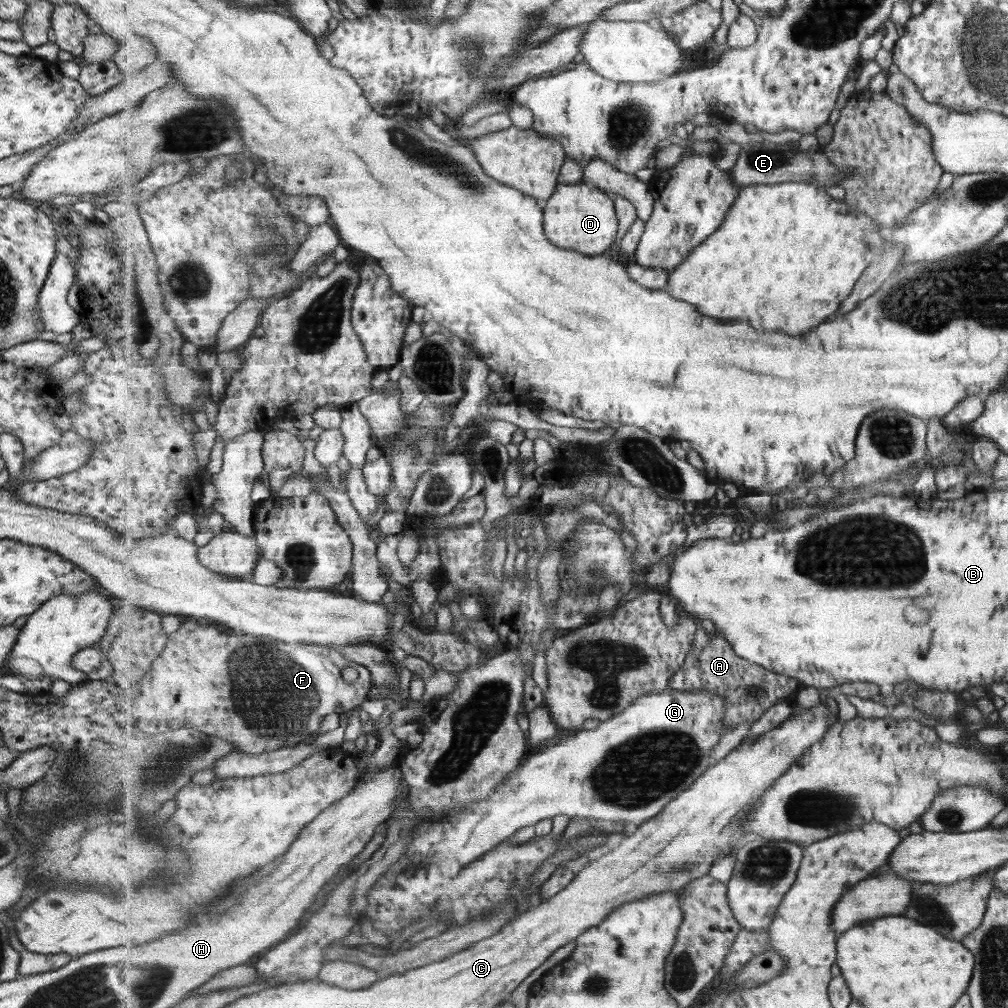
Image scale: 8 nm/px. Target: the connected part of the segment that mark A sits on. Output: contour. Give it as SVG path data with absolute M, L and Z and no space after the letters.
M715 632L700 653L689 654L679 672L670 679L670 686L680 691L707 690L719 693L726 698L727 712L724 716L724 725L727 730L737 728L743 722L755 722L779 701L786 700L791 694L799 690L796 678L776 673L764 666L749 662L741 658L721 634Z

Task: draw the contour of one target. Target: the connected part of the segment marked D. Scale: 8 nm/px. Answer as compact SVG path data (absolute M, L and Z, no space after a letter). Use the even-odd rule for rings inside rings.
M588 182L576 185L558 185L553 196L544 206L544 226L546 235L555 246L567 250L577 250L589 256L607 254L615 242L619 220L615 214L615 202L605 191Z

